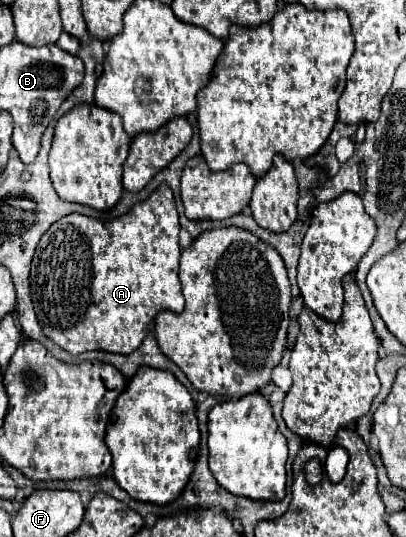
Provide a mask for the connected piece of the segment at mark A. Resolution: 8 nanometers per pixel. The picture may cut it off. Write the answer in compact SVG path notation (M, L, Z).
M160 185L146 201L134 205L126 215L106 223L78 213L56 221L42 235L30 273L30 293L42 333L72 355L96 349L120 355L134 353L160 311L180 313L184 309L182 285L178 279L178 261L182 253L178 233L178 213L168 185Z

